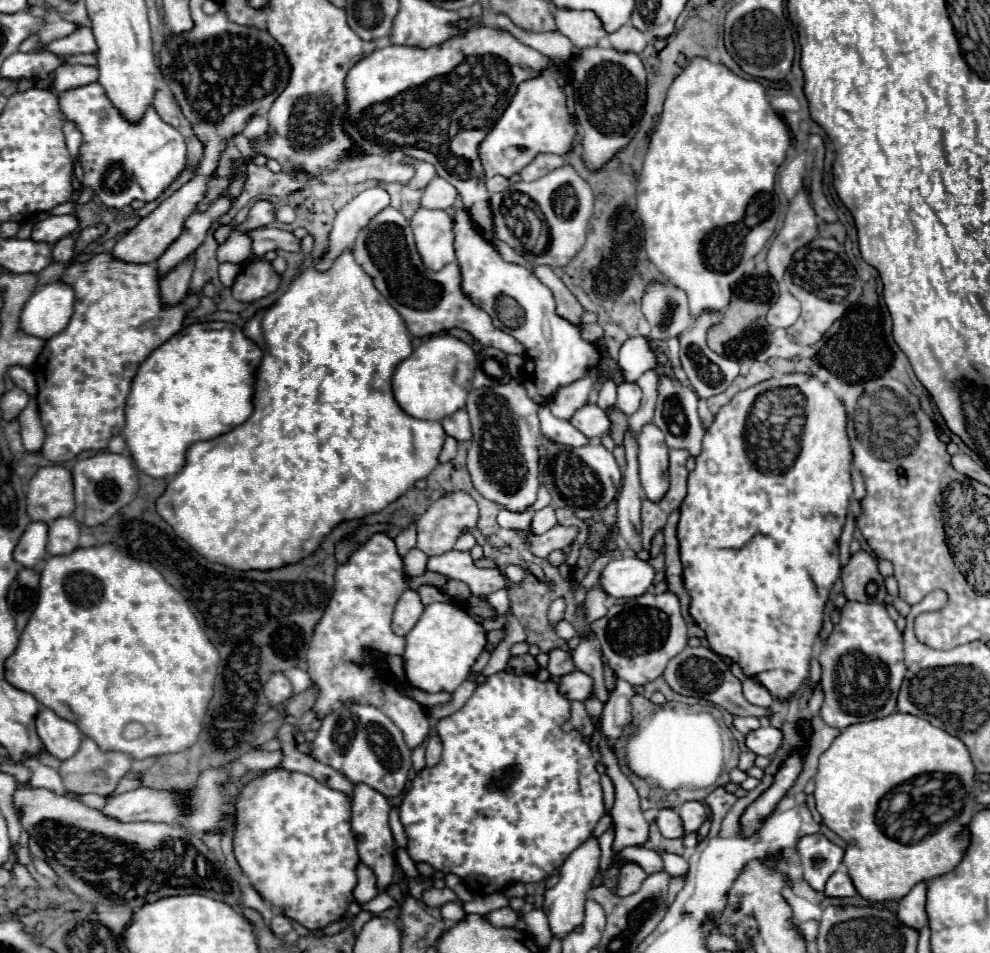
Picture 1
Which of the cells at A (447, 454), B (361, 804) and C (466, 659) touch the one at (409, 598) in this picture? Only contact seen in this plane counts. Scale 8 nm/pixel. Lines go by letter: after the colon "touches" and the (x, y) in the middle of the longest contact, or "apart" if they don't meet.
A: apart
B: apart
C: touches (417, 622)

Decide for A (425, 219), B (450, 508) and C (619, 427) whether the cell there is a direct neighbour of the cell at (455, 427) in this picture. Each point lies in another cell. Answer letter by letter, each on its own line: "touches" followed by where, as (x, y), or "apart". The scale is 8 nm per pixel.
A: apart
B: apart
C: apart

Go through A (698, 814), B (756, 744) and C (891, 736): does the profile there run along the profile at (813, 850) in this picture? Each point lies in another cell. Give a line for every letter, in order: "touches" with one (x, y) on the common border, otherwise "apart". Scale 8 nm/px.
A: apart
B: apart
C: touches (843, 856)

